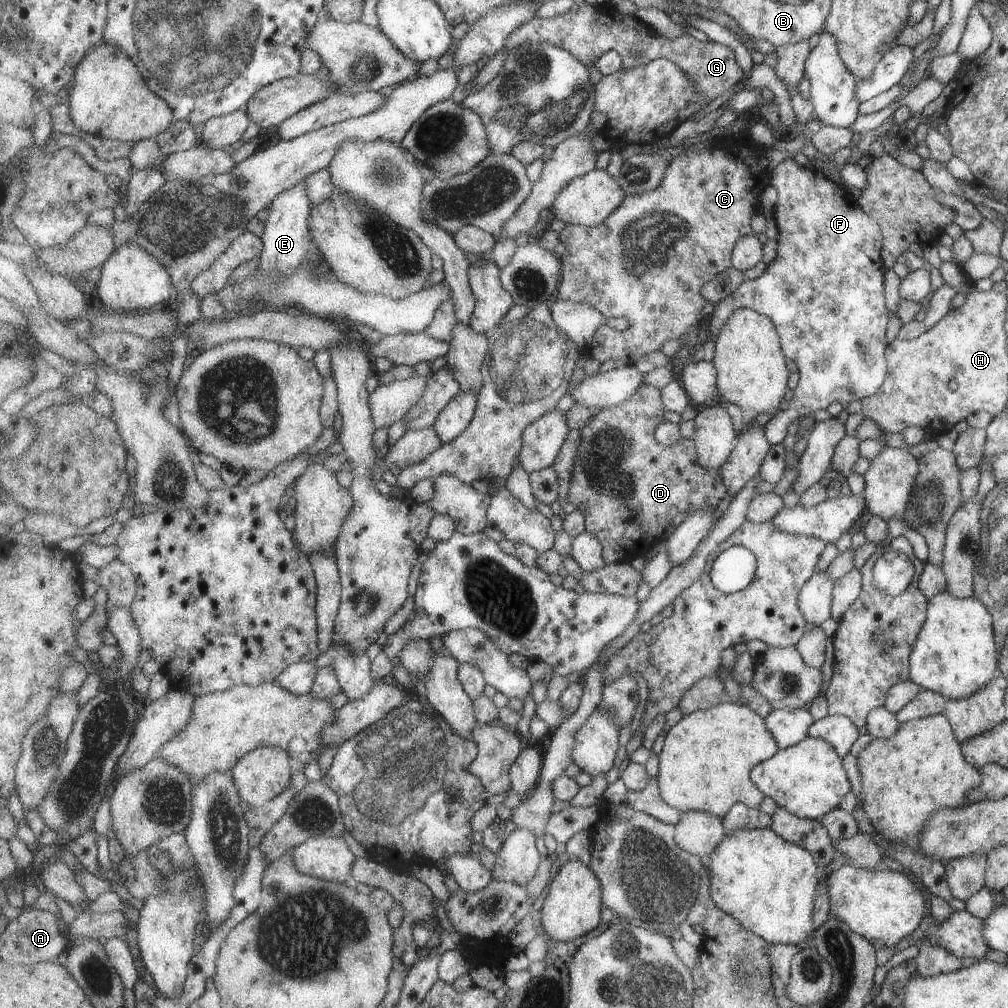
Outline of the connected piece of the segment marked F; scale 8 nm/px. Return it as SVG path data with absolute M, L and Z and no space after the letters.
M792 157L786 158L772 170L772 180L769 180L769 185L775 188L777 192L775 207L772 210L775 225L777 226L777 254L775 254L775 260L766 266L761 276L752 281L746 279L733 294L729 294L727 298L720 301L713 309L710 316L710 338L715 342L715 338L719 335L719 332L723 330L725 324L729 323L729 316L733 316L733 312L736 312L737 308L755 310L762 316L767 316L772 321L778 340L780 341L780 348L783 350L784 358L793 361L797 365L798 371L798 381L791 387L793 394L788 401L789 408L778 411L764 426L764 434L768 438L769 445L775 445L780 444L783 438L785 438L787 434L786 428L789 423L793 423L801 417L811 415L816 410L826 409L832 402L837 401L844 407L855 400L864 399L879 391L881 384L884 383L885 360L887 359L883 358L883 348L885 348L883 334L885 334L885 324L887 324L887 310L885 310L885 304L883 304L883 264L881 264L883 238L880 234L880 228L872 217L867 216L863 212L859 205L855 206L855 199L851 198L852 195L847 194L842 186L837 186L837 184L825 180L818 170L814 168L808 170L807 168L798 166L792 160Z

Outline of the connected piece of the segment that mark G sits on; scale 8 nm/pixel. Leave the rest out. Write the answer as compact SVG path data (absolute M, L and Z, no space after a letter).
M583 1L574 4L565 14L559 14L555 18L535 18L509 36L505 49L507 52L515 50L525 42L553 44L571 52L577 60L591 68L594 67L595 60L609 50L617 50L621 54L624 69L641 67L656 59L671 60L675 64L681 64L681 68L697 84L697 91L710 101L745 80L745 72L739 66L737 56L731 48L717 42L699 41L688 32L679 38L667 39L637 17L622 14L610 5L595 7Z

